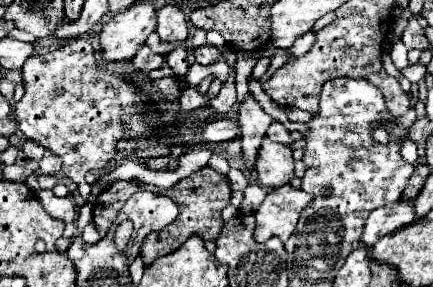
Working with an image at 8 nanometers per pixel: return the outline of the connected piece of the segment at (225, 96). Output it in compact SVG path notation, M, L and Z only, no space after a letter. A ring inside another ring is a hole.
M234 71L228 73L228 79L222 83L220 93L210 101L214 113L226 113L236 103L236 89L234 89Z

